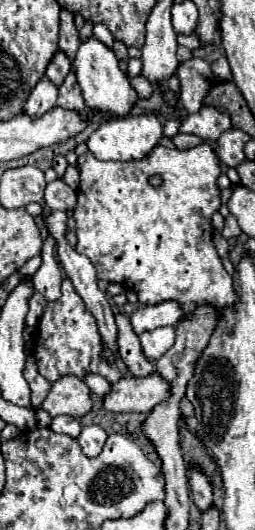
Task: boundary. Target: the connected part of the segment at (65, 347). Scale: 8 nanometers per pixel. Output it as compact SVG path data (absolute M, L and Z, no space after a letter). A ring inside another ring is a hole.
M62 281L62 299L52 301L46 305L46 311L38 323L38 339L34 347L34 355L38 361L40 375L46 377L50 383L58 381L64 375L78 375L84 377L86 373L100 373L110 383L116 383L122 375L126 375L126 367L120 359L116 363L106 363L102 357L102 341L96 327L92 313L88 313L82 297L74 291L72 281Z

